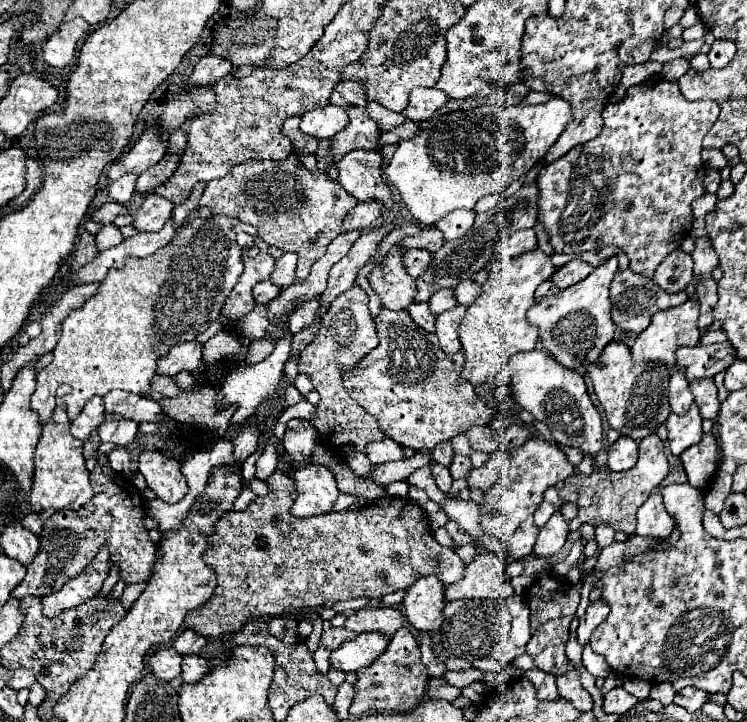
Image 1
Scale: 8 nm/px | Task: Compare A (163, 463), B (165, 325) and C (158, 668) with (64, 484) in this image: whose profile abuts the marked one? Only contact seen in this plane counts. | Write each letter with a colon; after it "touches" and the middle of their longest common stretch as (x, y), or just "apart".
A: apart
B: touches (63, 400)
C: apart

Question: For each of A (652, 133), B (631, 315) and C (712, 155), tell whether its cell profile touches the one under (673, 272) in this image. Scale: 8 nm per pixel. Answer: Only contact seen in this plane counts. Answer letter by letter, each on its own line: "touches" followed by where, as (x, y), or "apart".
A: touches (664, 259)
B: touches (665, 289)
C: apart

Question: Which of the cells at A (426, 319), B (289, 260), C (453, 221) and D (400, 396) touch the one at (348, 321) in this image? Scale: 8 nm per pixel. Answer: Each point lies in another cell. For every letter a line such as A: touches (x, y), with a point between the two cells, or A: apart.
A: apart
B: apart
C: apart
D: touches (348, 392)

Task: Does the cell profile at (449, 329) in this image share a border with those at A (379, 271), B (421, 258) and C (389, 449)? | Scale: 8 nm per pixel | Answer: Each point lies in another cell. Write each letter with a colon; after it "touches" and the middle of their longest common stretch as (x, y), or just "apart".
A: apart
B: apart
C: apart

